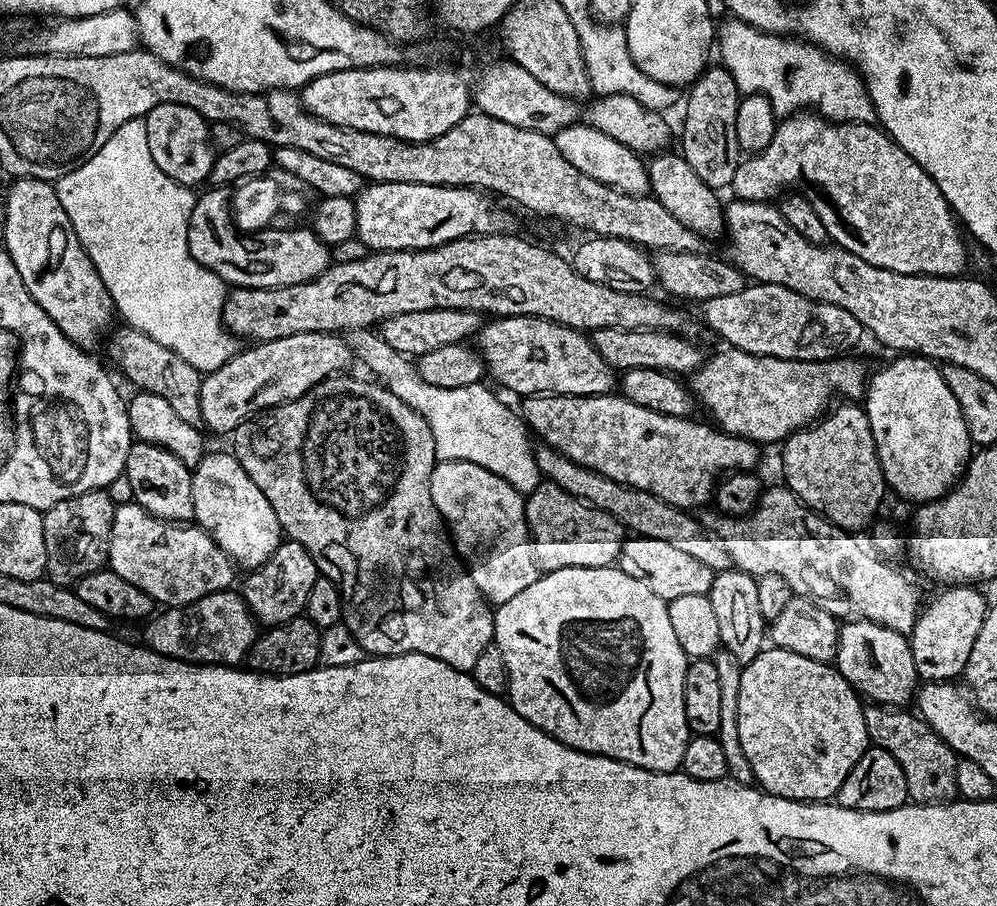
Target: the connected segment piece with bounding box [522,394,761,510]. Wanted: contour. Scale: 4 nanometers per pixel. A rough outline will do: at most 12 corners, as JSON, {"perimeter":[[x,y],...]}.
{"perimeter":[[619,394],[525,396],[549,448],[696,510],[761,449]]}

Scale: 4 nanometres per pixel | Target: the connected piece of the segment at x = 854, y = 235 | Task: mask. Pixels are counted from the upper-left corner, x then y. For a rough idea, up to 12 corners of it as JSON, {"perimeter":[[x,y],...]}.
{"perimeter":[[808,110],[741,159],[731,195],[828,176],[828,240],[882,270],[959,277],[965,237],[871,123]]}

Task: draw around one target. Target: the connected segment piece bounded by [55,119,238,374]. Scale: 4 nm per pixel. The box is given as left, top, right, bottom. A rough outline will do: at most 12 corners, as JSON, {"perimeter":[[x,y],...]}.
{"perimeter":[[143,119],[55,181],[127,327],[202,374],[238,351],[190,254],[197,193]]}

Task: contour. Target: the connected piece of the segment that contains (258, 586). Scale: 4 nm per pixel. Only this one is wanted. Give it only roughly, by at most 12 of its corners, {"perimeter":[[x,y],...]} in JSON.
{"perimeter":[[285,539],[245,575],[242,595],[261,625],[303,613],[316,559]]}

